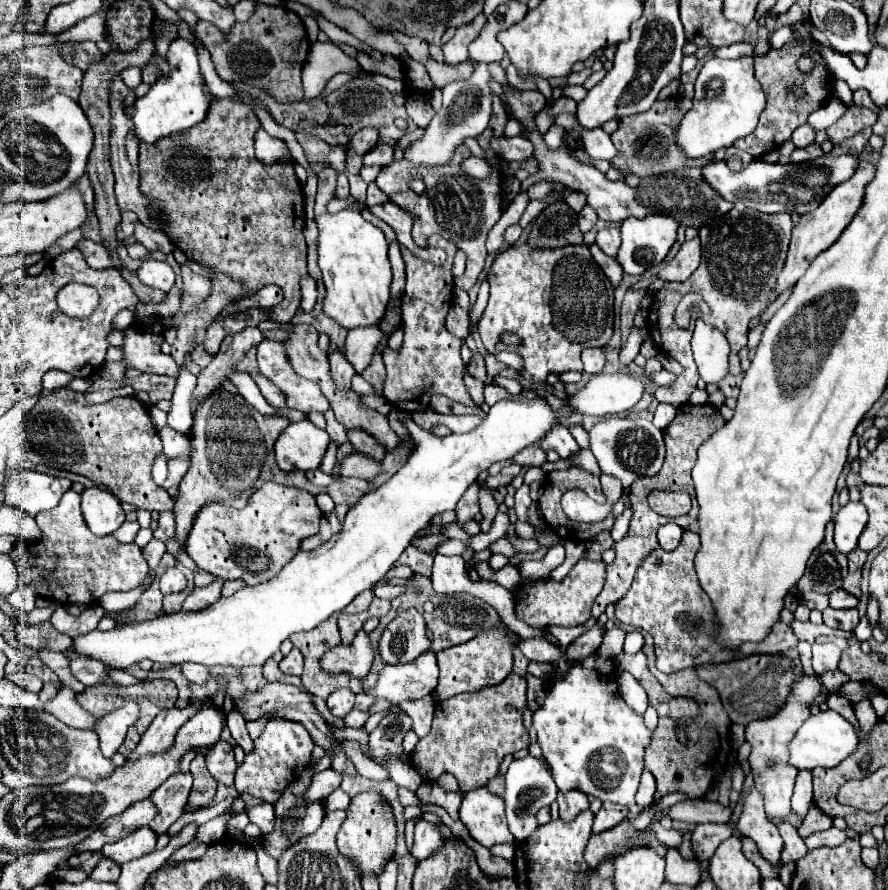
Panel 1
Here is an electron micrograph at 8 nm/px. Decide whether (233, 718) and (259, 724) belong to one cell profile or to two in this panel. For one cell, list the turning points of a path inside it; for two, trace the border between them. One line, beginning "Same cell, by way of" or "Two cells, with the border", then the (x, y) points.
Two cells, with the border (246, 722), (248, 733), (254, 741)

